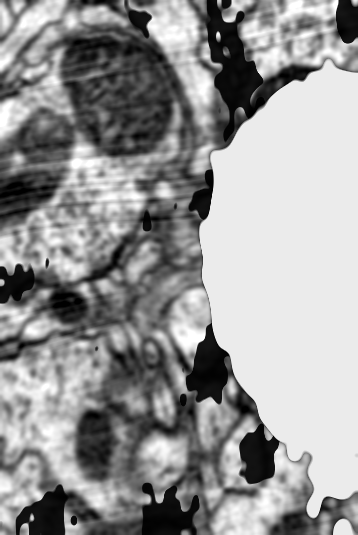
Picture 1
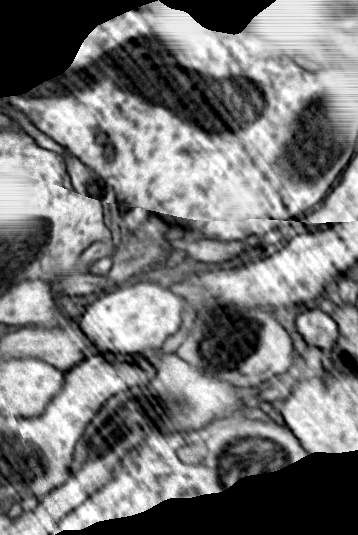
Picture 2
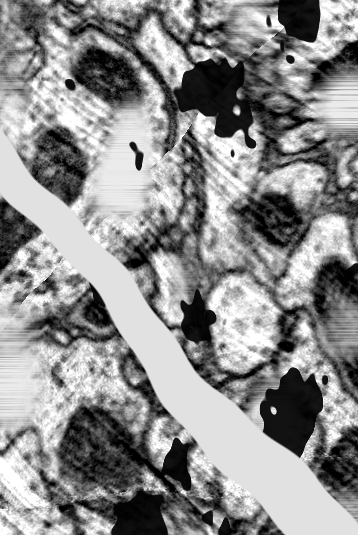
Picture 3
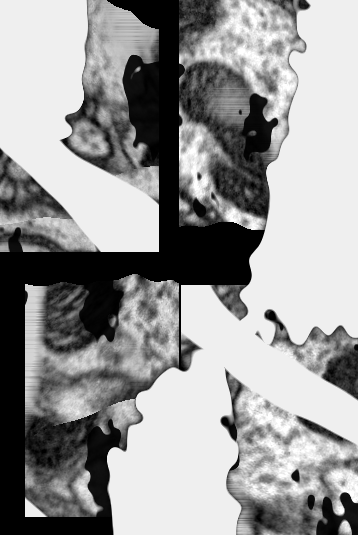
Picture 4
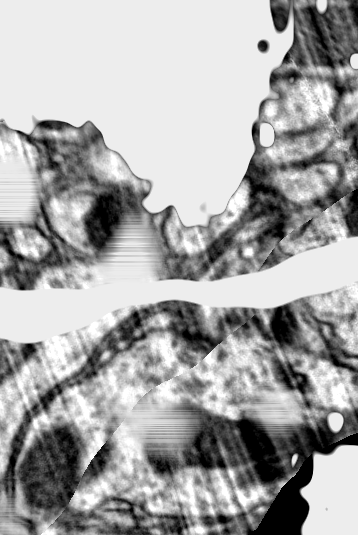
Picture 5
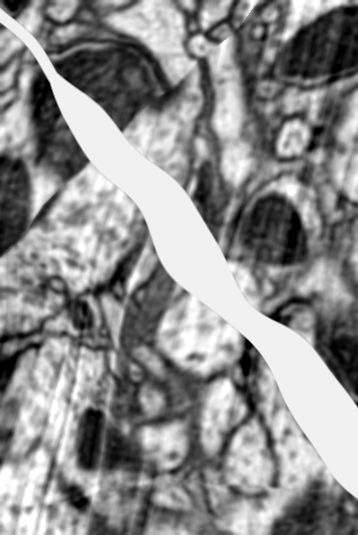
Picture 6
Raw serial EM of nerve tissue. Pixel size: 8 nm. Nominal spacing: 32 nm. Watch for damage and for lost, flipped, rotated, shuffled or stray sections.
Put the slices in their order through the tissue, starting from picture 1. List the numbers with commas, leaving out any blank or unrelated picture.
1, 6, 4, 2, 5, 3

